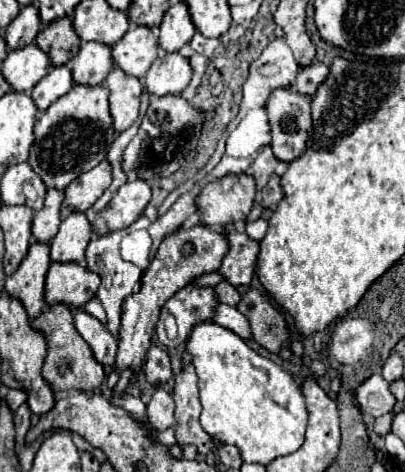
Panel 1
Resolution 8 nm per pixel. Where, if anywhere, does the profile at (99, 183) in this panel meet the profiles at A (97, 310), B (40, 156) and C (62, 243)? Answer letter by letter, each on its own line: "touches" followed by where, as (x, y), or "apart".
A: apart
B: touches (85, 172)
C: touches (75, 210)

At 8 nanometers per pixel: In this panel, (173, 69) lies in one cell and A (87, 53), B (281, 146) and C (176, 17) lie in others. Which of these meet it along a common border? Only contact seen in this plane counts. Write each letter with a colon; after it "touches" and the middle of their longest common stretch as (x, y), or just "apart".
A: apart
B: apart
C: touches (169, 52)

